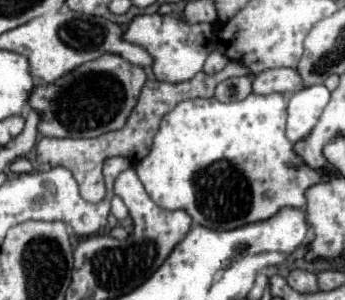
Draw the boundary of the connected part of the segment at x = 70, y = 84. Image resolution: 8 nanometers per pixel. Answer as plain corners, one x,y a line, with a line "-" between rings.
105,53
95,61
87,61
69,75
49,85
37,85
31,91
29,105
41,113
39,131
45,137
83,137
93,139
125,125
133,111
147,75
141,67
127,63
119,55

